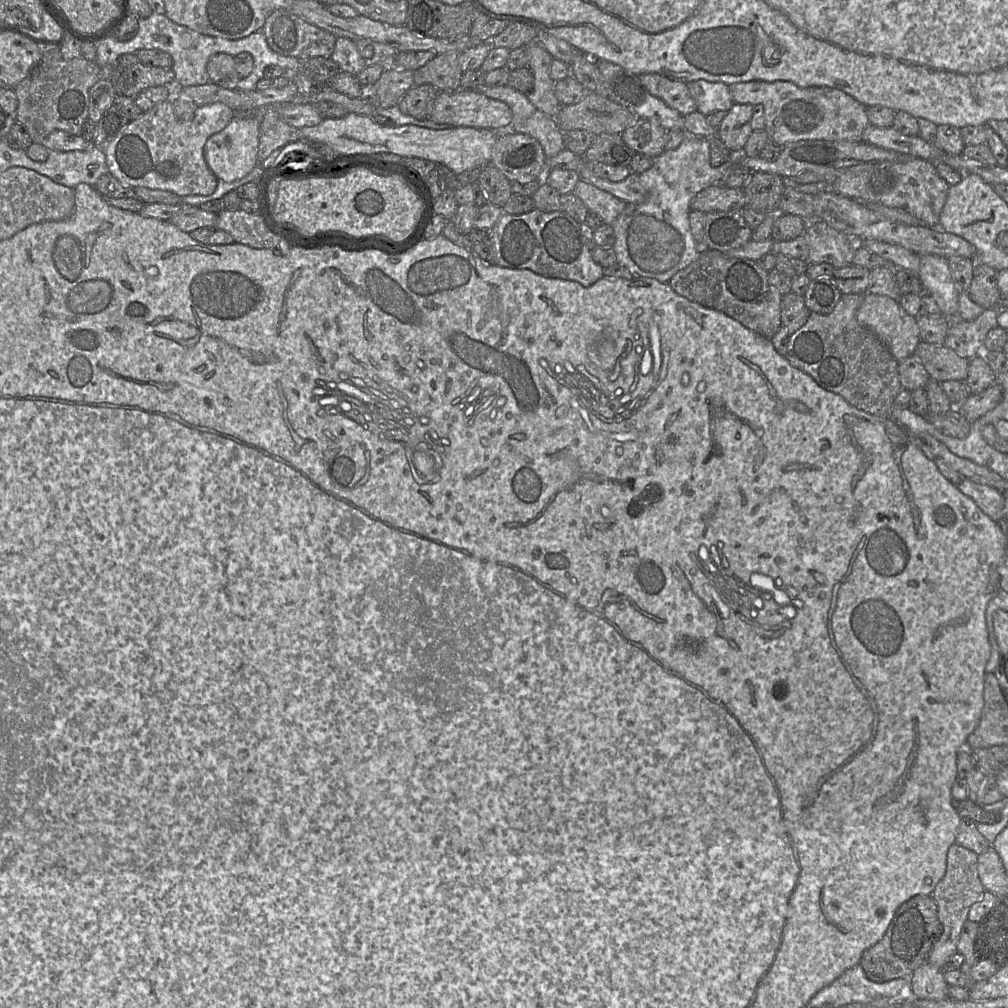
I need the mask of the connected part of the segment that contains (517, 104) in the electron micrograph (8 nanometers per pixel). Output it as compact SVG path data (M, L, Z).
M504 86L476 87L477 92L507 104L512 113L509 128L516 133L528 135L536 139L544 150L545 156L553 157L565 149L563 132L554 118L538 110L527 98L527 95L514 88Z

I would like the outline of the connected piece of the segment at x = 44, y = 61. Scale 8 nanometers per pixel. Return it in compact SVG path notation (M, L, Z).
M59 48L44 52L37 65L14 88L18 100L16 122L24 125L34 143L42 141L53 131L65 131L72 135L82 135L82 126L88 118L90 88L101 79L101 68L96 61L83 57L64 59Z

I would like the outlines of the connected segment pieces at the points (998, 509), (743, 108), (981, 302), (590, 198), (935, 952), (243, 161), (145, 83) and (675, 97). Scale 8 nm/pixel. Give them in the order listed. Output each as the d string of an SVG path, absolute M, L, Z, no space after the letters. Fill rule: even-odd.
M966 477L956 486L992 520L998 522L1001 519L1005 500L1003 494L997 489L976 483Z
M736 104L727 111L727 115L717 128L717 136L730 151L741 151L752 133L751 119L753 106Z
M976 263L968 290L969 298L984 309L995 309L1001 303L997 285L998 271L985 264Z
M581 179L572 193L583 201L590 212L596 213L606 225L611 225L627 206L624 201Z
M955 842L948 850L946 873L932 892L931 896L936 902L943 932L928 955L928 963L938 969L944 970L948 959L957 952L957 944L962 927L968 920L969 910L986 891L979 879L977 862L976 853Z
M261 110L238 111L219 132L212 134L204 145L204 159L218 180L233 182L246 176L258 164L259 112Z
M135 53L119 56L111 65L109 78L116 96L134 99L141 91L154 86L174 86L172 69L143 64Z
M643 73L637 76L650 94L664 101L682 116L697 111L696 102L686 83L656 73Z

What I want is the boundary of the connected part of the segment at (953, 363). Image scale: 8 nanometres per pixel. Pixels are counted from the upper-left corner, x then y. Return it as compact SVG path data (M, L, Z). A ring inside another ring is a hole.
M921 341L913 355L924 366L930 380L939 383L948 380L965 382L968 376L969 359L960 357L955 351L944 345Z

